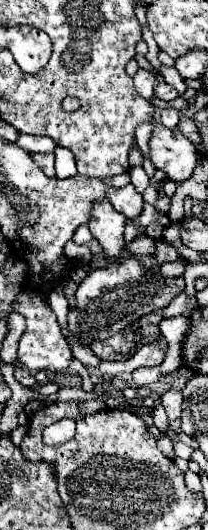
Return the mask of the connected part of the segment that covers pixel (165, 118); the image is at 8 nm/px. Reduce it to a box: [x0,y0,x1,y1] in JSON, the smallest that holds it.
[160,107,180,129]

